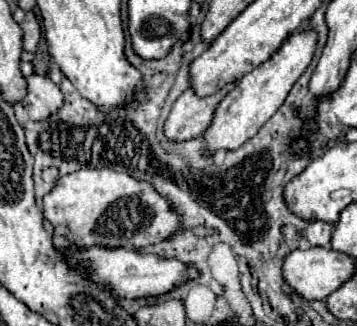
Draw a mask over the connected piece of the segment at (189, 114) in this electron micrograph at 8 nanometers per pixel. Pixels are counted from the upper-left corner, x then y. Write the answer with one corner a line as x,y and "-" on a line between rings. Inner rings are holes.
234,83
224,85
210,97
196,97
192,89
186,89
170,109
170,115
164,121
164,135
170,141
188,141
204,133
212,121
216,105
226,97

